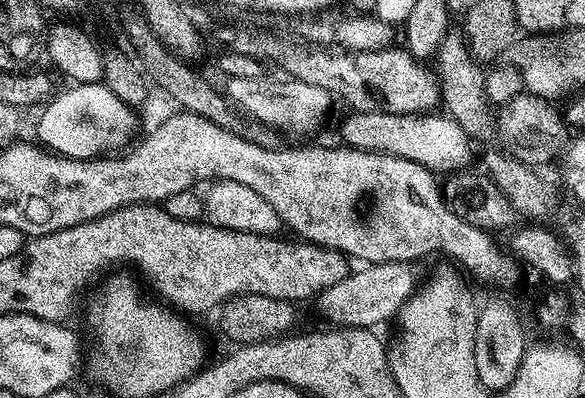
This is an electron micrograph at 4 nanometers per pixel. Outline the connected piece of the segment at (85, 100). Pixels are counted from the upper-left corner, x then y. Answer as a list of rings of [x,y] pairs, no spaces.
[[[77,83],[69,86],[69,88],[69,91],[62,93],[60,91],[48,99],[46,106],[43,108],[45,111],[41,113],[40,120],[36,123],[37,137],[35,136],[35,138],[49,152],[57,155],[65,155],[67,159],[95,159],[103,156],[105,153],[112,153],[117,149],[123,148],[125,146],[123,143],[136,131],[137,112],[119,100],[111,92],[111,89],[105,85]]]

